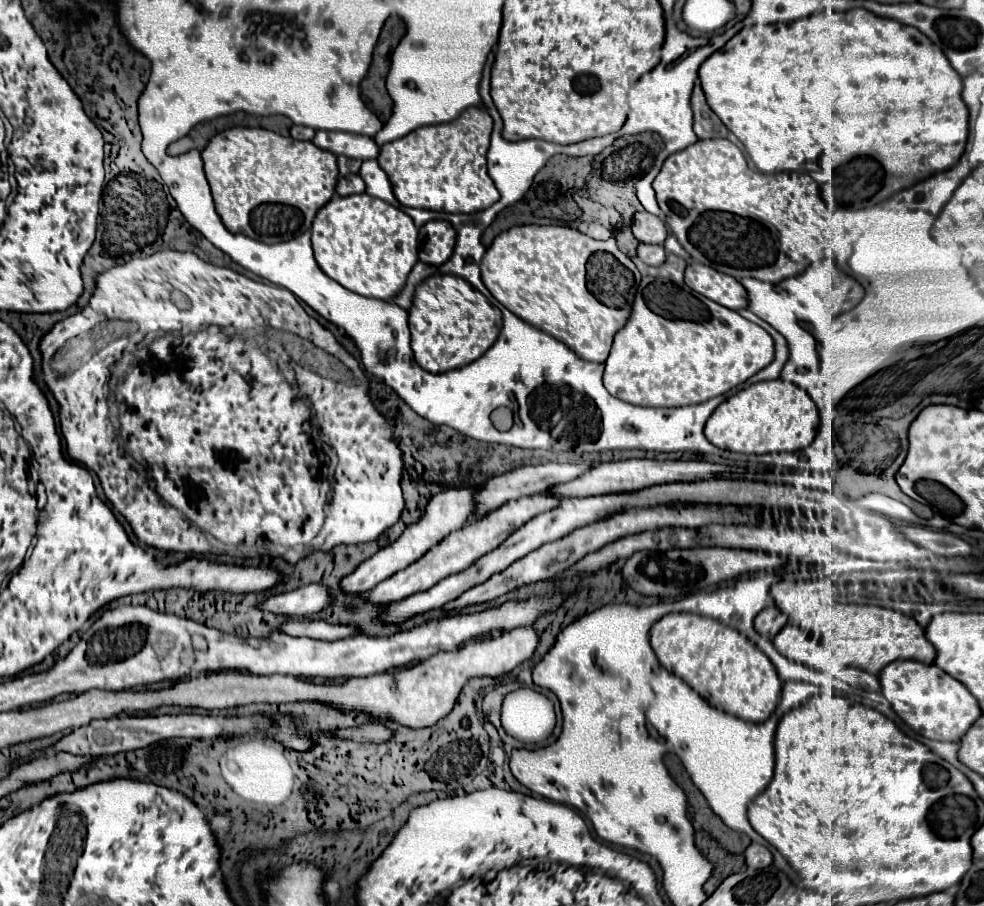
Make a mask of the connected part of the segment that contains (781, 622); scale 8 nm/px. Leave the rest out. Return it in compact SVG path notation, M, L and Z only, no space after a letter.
M775 606L765 608L765 610L755 618L755 630L757 630L761 636L767 636L767 638L775 638L785 624L787 624L787 616L785 616L779 608L775 608Z

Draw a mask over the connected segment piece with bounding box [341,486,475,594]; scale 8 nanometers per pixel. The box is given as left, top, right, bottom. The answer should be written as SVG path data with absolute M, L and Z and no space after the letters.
M467 486L467 488L449 488L443 494L435 494L429 502L427 508L423 510L423 516L411 526L407 528L407 532L403 532L403 536L399 536L399 540L391 542L387 548L379 550L377 554L373 554L371 558L367 558L365 562L361 562L357 566L357 570L353 574L349 574L343 582L341 588L345 592L367 592L371 588L375 588L381 580L393 576L395 572L403 570L405 566L409 566L413 560L419 560L433 544L437 544L439 540L443 540L449 532L459 530L463 524L467 524L469 520L473 520L471 516L471 508L473 508L473 494L475 494L475 486Z

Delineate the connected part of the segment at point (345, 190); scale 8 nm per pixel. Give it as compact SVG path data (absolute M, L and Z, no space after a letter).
M343 176L337 182L337 194L339 196L351 196L351 194L363 194L365 192L365 182L361 176Z

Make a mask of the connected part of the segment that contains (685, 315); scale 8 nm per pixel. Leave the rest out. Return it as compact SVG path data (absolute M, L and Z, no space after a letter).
M643 276L635 294L631 316L625 328L615 334L611 354L605 362L603 384L615 398L637 406L699 404L749 380L755 372L759 372L759 368L771 364L773 354L775 348L771 344L771 336L761 326L715 302L711 302L709 310L709 306L703 304L691 290L671 284L671 280Z

